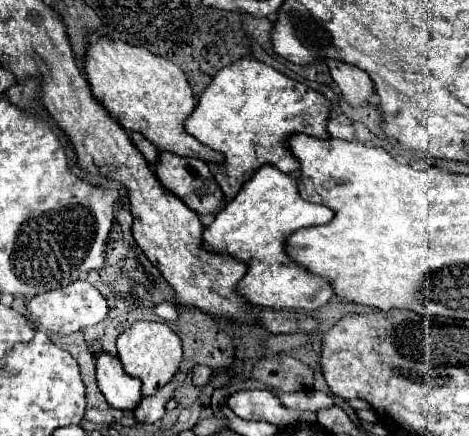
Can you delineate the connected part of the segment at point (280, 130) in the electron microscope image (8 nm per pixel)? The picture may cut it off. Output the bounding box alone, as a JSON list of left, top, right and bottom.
[185,57,331,201]

